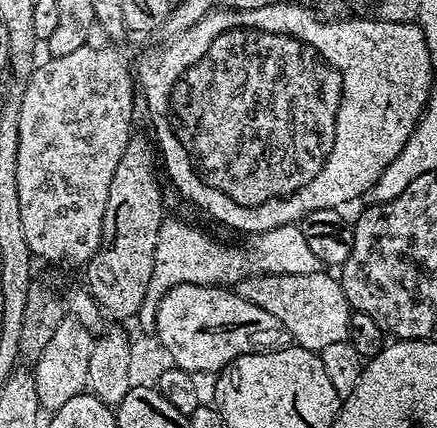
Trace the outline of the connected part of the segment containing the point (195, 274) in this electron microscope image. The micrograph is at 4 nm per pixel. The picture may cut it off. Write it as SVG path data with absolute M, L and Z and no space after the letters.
M167 218L156 241L156 261L152 269L152 281L148 285L146 299L136 316L141 330L154 331L154 318L158 302L176 285L204 285L205 287L230 287L250 275L291 275L292 273L316 273L323 264L309 249L301 226L289 223L276 229L255 234L254 252L250 256L237 255L198 227L189 227L178 219Z

